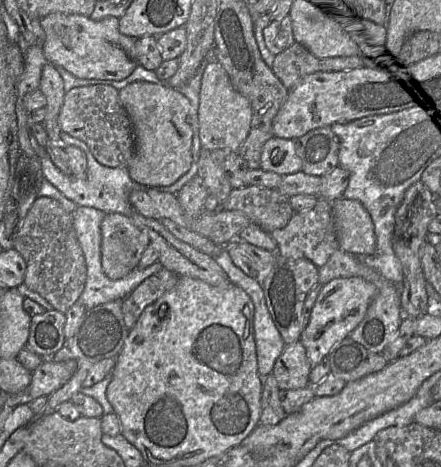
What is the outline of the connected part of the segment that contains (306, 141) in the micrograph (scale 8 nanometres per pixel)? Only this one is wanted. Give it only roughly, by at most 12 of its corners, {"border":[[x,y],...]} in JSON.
{"border":[[331,127],[296,139],[301,171],[323,176],[339,166]]}

